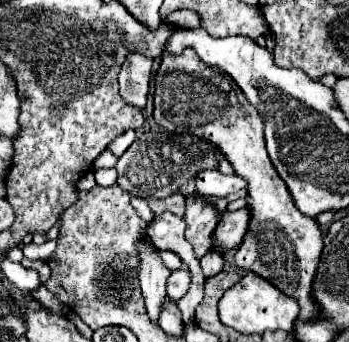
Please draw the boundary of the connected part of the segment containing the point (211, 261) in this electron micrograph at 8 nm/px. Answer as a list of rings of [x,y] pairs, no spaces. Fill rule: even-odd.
[[[210,249],[210,253],[206,253],[202,259],[200,259],[200,265],[202,265],[202,271],[206,277],[214,277],[218,275],[218,271],[222,271],[224,267],[224,257],[220,251],[216,249]]]

